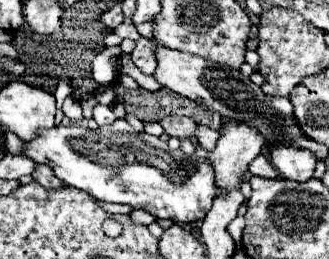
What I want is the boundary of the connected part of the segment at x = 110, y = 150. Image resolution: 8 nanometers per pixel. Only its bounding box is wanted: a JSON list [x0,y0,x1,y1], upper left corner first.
[23,125,223,223]

